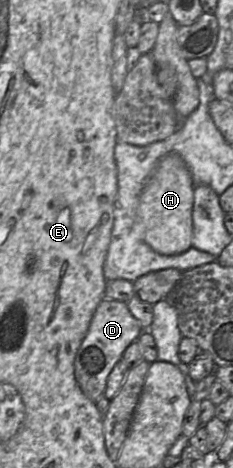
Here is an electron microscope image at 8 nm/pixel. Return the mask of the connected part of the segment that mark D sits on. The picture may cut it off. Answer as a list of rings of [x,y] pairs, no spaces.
[[[103,299],[98,305],[86,336],[75,357],[75,379],[85,396],[94,403],[104,396],[107,378],[114,366],[122,359],[126,348],[136,342],[144,332],[127,305],[113,299]]]

